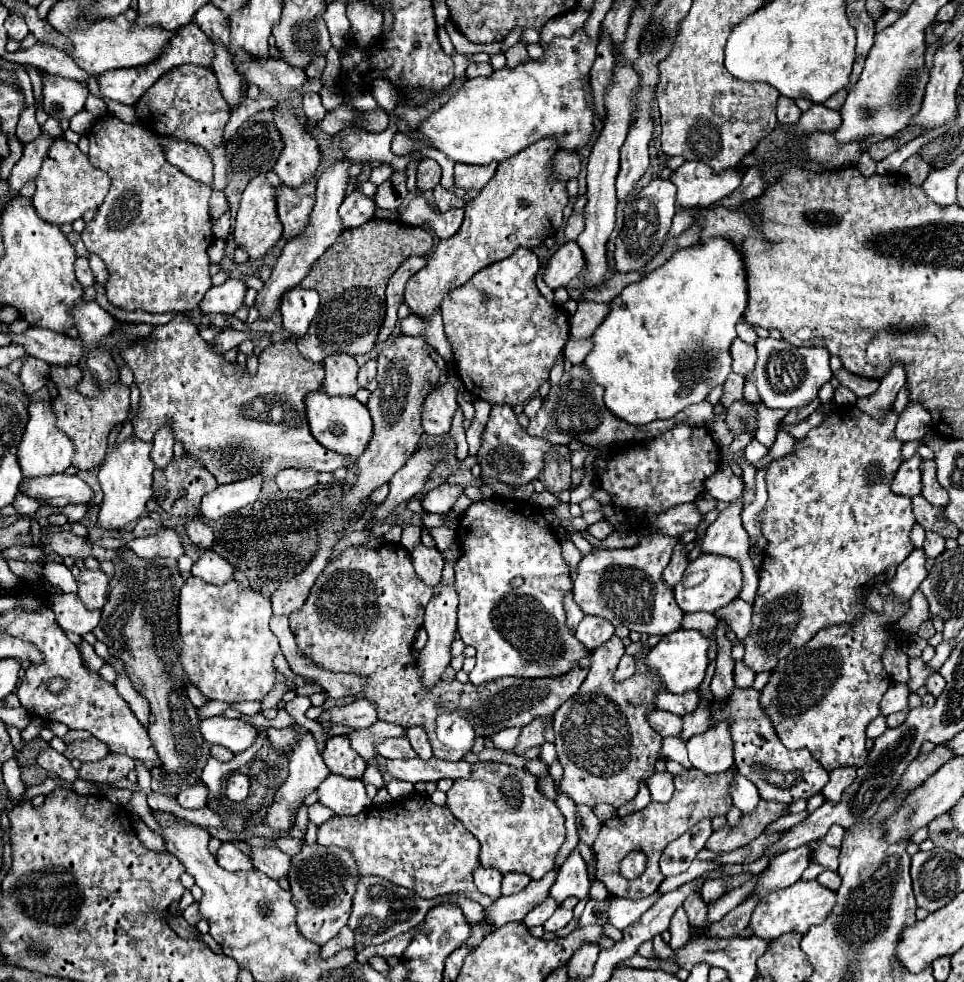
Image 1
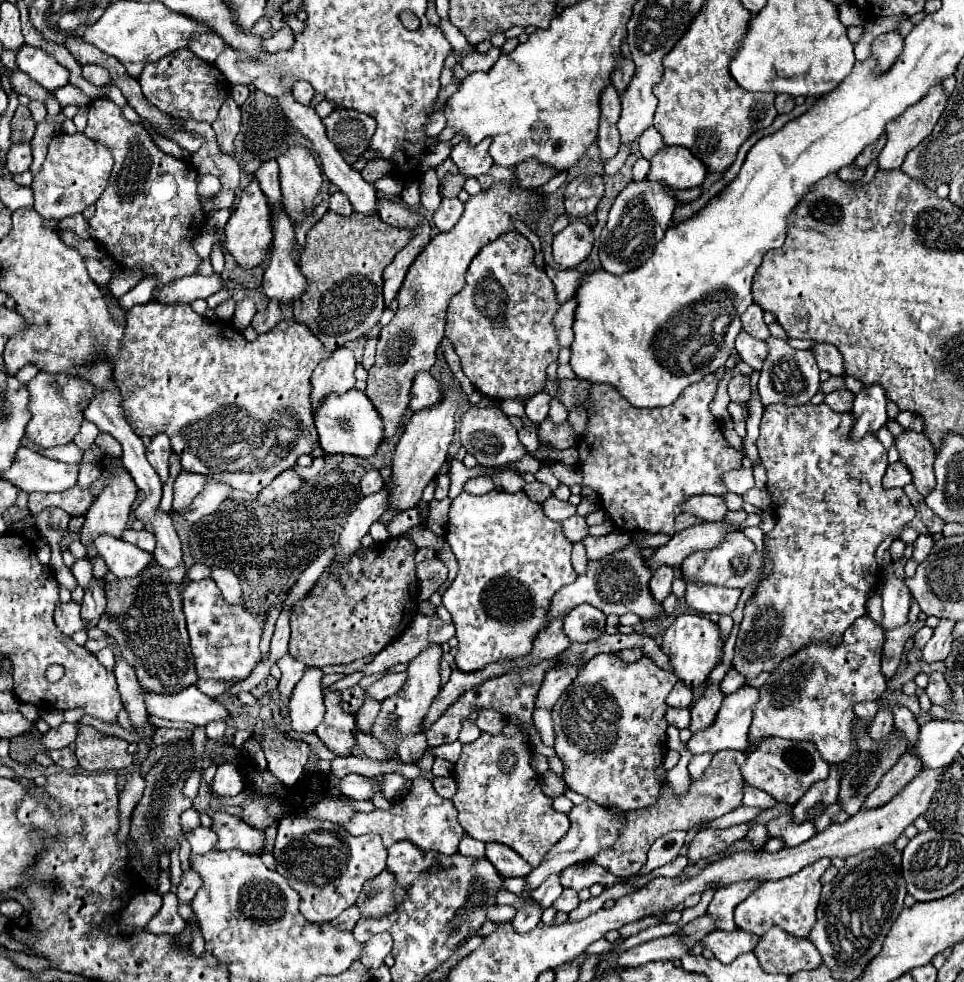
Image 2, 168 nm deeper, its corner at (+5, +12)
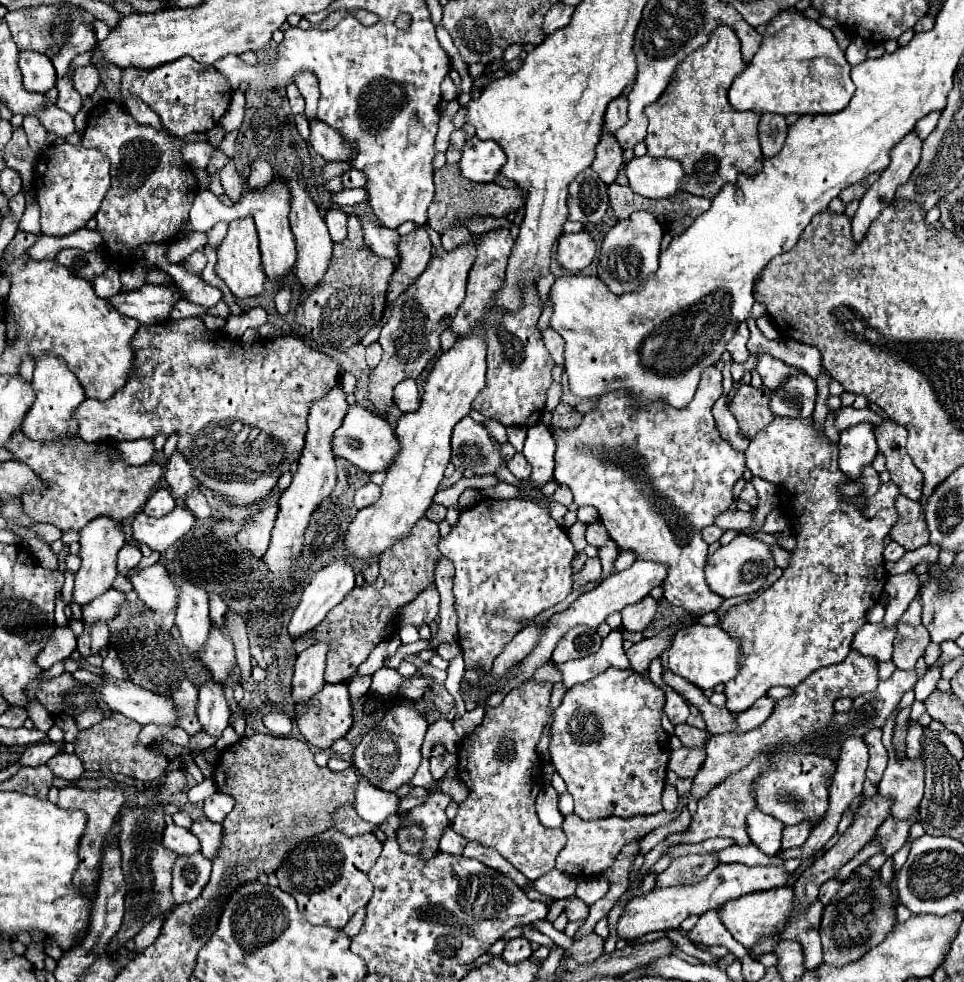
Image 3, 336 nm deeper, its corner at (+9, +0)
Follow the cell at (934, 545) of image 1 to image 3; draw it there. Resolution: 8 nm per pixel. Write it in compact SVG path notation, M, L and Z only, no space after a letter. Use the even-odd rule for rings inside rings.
M910 570L906 574L888 576L884 592L890 596L890 602L886 606L886 614L882 618L882 624L886 628L894 628L898 618L906 612L908 604L914 600L914 596L918 592L918 574L914 570Z

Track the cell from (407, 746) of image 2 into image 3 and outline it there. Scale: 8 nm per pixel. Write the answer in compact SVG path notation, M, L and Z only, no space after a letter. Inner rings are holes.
M422 760L420 768L418 768L418 772L416 772L416 776L412 778L410 784L412 784L412 786L422 786L422 788L426 788L426 790L436 784L436 780L432 778L432 774L430 774L430 770L428 770L428 760Z

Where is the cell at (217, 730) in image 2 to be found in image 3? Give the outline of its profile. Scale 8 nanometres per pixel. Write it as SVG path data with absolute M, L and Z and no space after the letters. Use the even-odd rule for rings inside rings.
M208 672L208 680L200 686L200 696L198 696L200 724L210 736L220 738L222 730L230 724L230 716L232 712L224 698L224 684L218 686L218 682L214 682Z

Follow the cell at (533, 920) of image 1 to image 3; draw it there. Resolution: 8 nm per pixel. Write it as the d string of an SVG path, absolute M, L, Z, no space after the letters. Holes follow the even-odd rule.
M522 936L522 938L514 938L506 944L504 952L502 952L502 960L506 964L516 964L516 962L522 962L522 960L528 960L532 956L532 950L530 950L530 942Z

